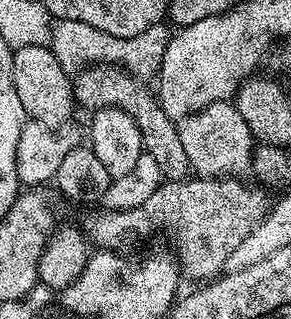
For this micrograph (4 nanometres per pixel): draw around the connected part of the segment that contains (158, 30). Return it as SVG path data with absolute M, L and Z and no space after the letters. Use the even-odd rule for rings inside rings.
M76 19L58 20L51 29L50 47L57 56L61 68L71 76L93 64L114 64L123 67L131 75L148 80L157 75L163 64L164 50L170 37L169 27L162 22L153 24L142 34L132 38L116 38L104 30L98 30L86 22ZM168 29L168 30L167 30Z

